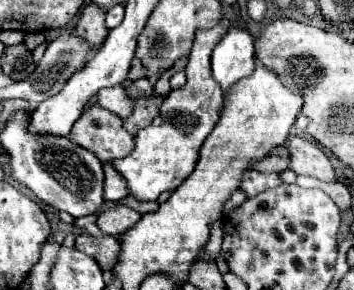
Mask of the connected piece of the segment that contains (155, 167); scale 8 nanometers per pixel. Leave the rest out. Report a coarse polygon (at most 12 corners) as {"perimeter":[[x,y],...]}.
{"perimeter":[[217,24],[195,32],[187,84],[171,90],[129,156],[129,196],[157,200],[195,168],[223,92],[211,78]]}

